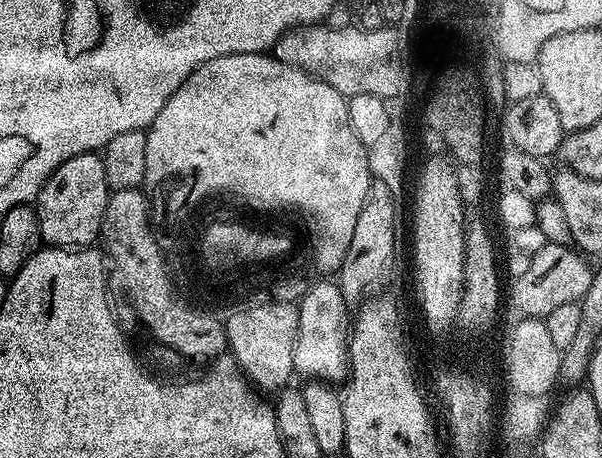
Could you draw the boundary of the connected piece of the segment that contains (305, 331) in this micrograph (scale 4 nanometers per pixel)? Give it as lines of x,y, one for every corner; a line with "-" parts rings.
322,279
315,285
311,284
297,302
298,307
298,334
294,340
294,368
299,374
306,374
309,378
321,380
327,383
338,383
343,380
344,366
348,361
348,334
352,329
352,317
346,314
348,302
342,298
341,284
332,282
330,279

